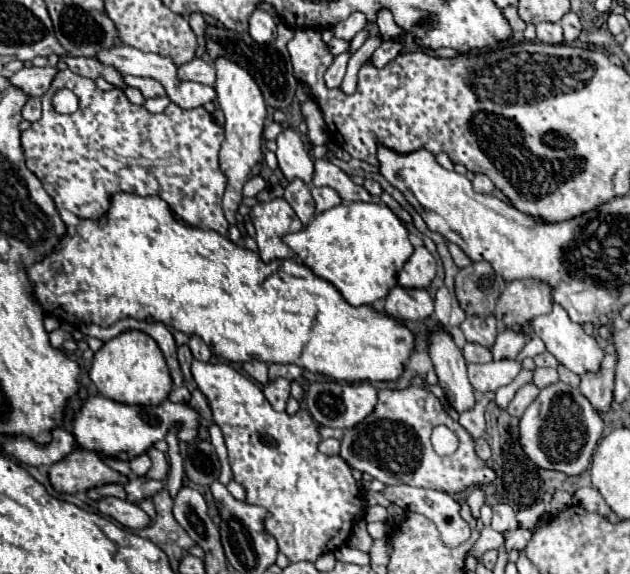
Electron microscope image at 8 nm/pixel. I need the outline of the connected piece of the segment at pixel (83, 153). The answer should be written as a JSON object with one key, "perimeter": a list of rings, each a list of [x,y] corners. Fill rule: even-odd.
{"perimeter":[[[69,69],[57,71],[49,91],[41,97],[41,101],[43,101],[43,115],[39,121],[31,123],[27,131],[21,133],[21,147],[27,167],[39,177],[45,191],[53,197],[57,209],[67,209],[79,219],[99,221],[105,217],[109,209],[111,195],[119,191],[141,197],[157,195],[171,207],[175,217],[185,225],[199,229],[213,229],[221,235],[227,235],[229,223],[221,209],[221,197],[227,179],[221,173],[217,161],[217,153],[223,143],[223,129],[203,107],[183,111],[175,103],[169,103],[169,107],[163,113],[155,115],[149,113],[145,107],[129,103],[121,89],[101,91],[93,79],[71,73]],[[59,89],[69,89],[77,95],[79,109],[73,115],[61,115],[51,105],[53,95]]]}

